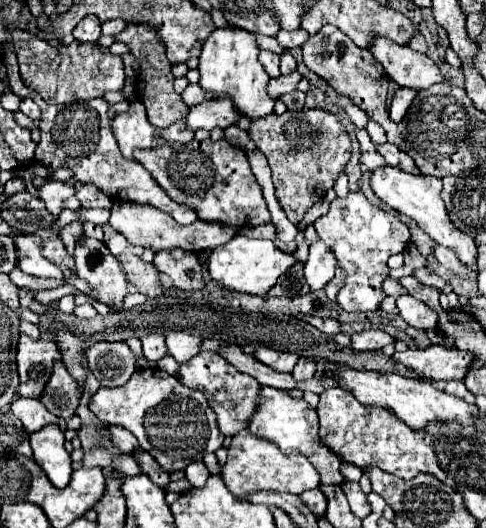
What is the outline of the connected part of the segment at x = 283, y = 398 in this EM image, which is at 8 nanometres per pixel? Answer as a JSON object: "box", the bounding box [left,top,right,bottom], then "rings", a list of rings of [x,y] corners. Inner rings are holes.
{"box":[248,386,344,484],"rings":[[[260,386],[258,406],[250,418],[248,430],[260,438],[276,442],[282,452],[300,452],[312,466],[318,470],[322,484],[342,484],[344,476],[340,474],[340,458],[326,448],[318,438],[318,416],[316,410],[306,400],[292,398],[286,390],[276,390],[270,386]]]}

